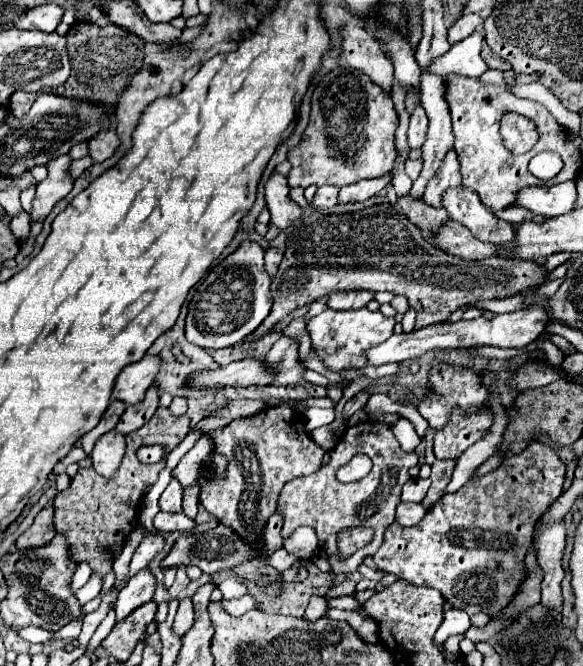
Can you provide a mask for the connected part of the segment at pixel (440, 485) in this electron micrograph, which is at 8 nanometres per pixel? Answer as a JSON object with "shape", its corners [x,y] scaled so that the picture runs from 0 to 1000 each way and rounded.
{"shape":[[[746,692],[739,698],[743,710],[739,710],[739,731],[736,731],[736,740],[729,743],[726,749],[726,758],[736,764],[750,749],[760,746],[763,740],[763,731],[770,728],[770,719],[774,719],[774,710],[780,704],[780,692]]]}

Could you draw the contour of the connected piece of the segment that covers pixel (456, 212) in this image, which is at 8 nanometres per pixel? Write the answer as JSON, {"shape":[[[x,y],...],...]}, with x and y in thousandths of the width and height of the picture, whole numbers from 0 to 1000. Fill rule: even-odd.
{"shape":[[[798,281],[767,284],[763,296],[756,299],[760,299],[760,314],[770,320],[770,326],[808,344],[808,350],[818,359],[873,368],[873,362],[883,356],[880,338],[859,332],[842,317],[835,317],[835,311],[825,308],[815,287]]]}

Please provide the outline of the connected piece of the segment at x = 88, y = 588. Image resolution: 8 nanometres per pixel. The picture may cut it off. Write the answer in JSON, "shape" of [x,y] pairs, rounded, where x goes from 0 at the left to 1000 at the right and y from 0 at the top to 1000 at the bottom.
{"shape":[[[156,860],[156,869],[129,890],[132,893],[132,899],[136,899],[136,905],[139,908],[146,908],[149,902],[156,902],[163,899],[163,896],[170,896],[170,890],[173,890],[175,884],[175,868],[170,860]]]}

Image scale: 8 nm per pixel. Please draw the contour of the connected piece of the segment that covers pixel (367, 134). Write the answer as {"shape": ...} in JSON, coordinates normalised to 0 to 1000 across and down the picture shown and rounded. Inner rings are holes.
{"shape":[[[578,101],[557,110],[544,122],[533,146],[530,188],[513,218],[492,230],[499,245],[492,275],[499,281],[592,281],[619,269],[640,269],[667,260],[681,236],[681,188],[684,179],[674,164],[671,143],[647,131],[626,110],[602,101]]]}

